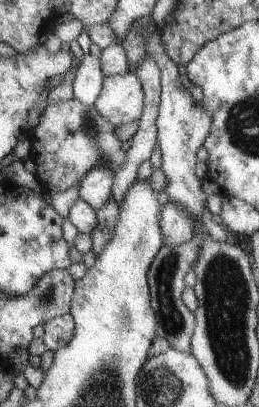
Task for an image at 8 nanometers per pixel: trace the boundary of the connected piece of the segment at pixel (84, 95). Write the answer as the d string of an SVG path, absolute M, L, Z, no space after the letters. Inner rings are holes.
M89 53L85 54L80 62L72 91L75 99L78 99L83 105L91 107L101 93L105 75L103 69L101 69L100 57Z

